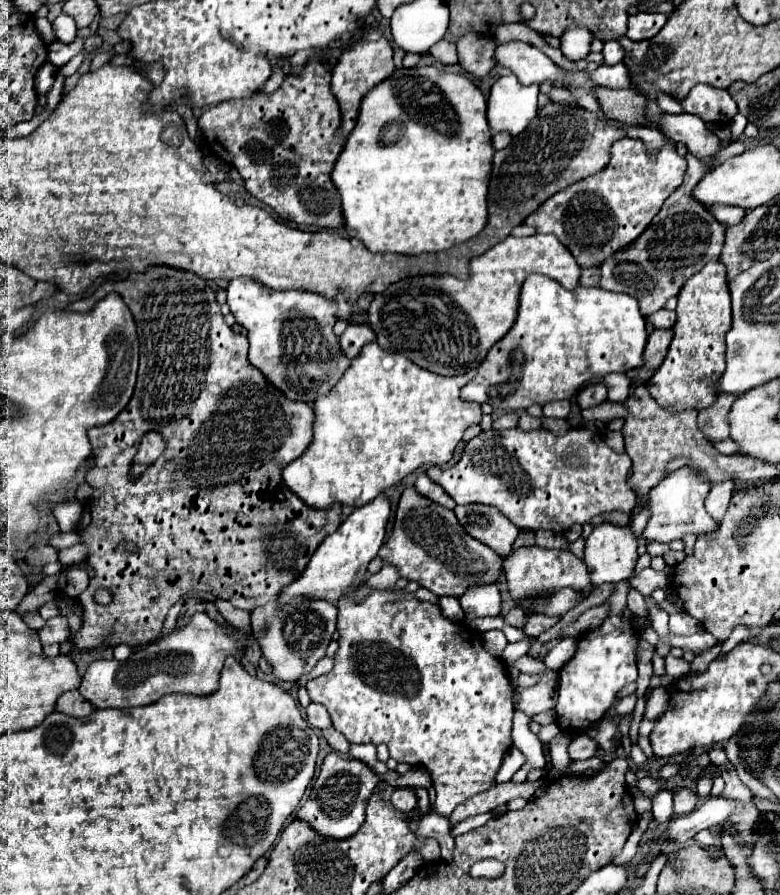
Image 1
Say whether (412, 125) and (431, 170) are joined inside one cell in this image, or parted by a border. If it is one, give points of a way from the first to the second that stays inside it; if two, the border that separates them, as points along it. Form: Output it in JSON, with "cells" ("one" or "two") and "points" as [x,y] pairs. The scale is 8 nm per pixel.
{"cells":"one","points":[[438,167]]}

